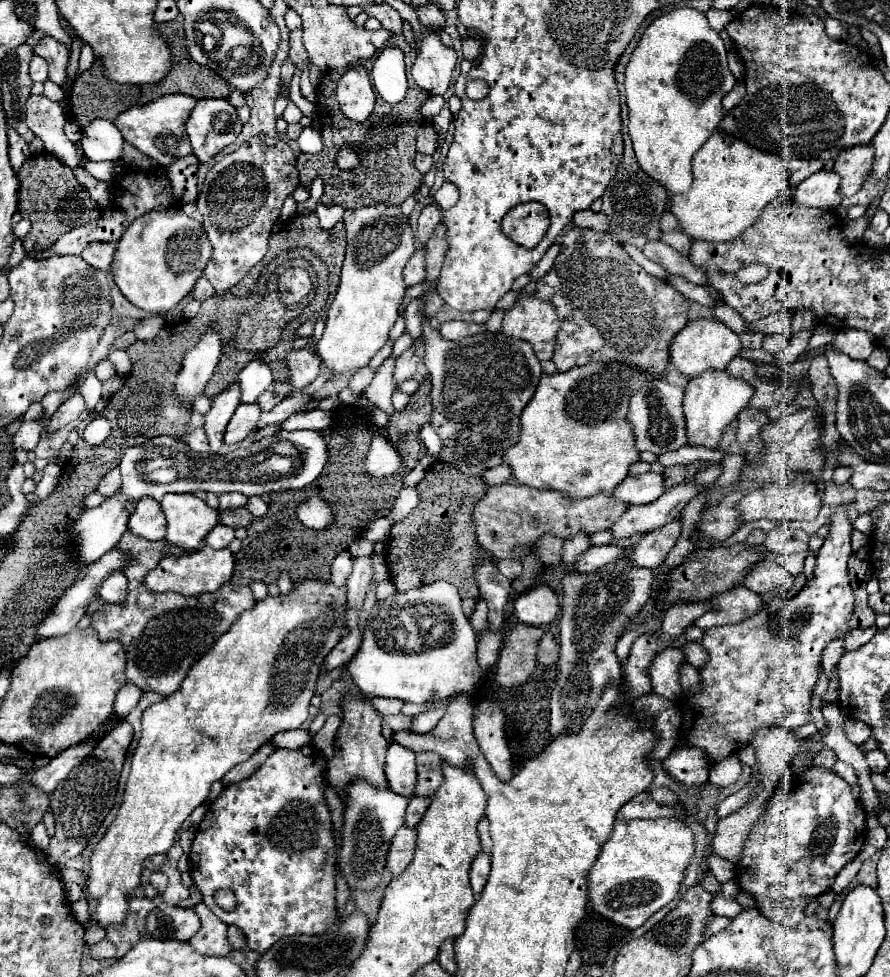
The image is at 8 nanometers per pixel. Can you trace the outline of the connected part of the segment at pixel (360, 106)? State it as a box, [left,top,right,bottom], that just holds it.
[338,66,376,122]

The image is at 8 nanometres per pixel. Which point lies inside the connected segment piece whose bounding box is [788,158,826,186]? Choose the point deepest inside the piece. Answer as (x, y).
(801, 169)

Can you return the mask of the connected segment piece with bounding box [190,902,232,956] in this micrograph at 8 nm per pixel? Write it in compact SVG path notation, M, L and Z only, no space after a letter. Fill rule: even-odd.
M202 902L194 906L196 914L202 920L202 928L190 938L190 944L208 956L228 956L232 952L232 946L226 938L226 924L218 920Z

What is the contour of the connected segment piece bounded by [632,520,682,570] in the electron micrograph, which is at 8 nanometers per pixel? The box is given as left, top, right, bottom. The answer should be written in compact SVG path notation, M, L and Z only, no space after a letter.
M672 520L668 522L668 526L656 528L644 534L632 554L632 566L638 566L638 568L644 566L644 568L656 570L666 560L668 552L676 546L680 530L682 530L682 522Z

